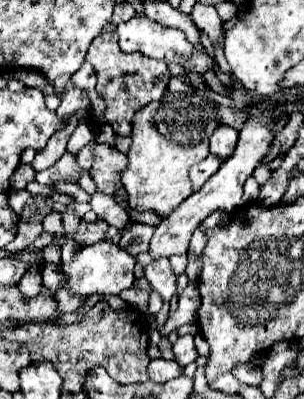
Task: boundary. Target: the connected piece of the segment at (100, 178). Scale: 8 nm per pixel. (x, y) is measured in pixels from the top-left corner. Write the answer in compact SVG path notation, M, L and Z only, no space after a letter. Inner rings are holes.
M94 143L94 163L92 163L92 169L96 171L94 173L96 187L100 191L112 195L122 209L132 211L128 199L118 195L118 185L116 185L120 181L120 177L122 177L122 171L126 169L126 165L128 165L128 157L124 153L116 151L110 145Z

